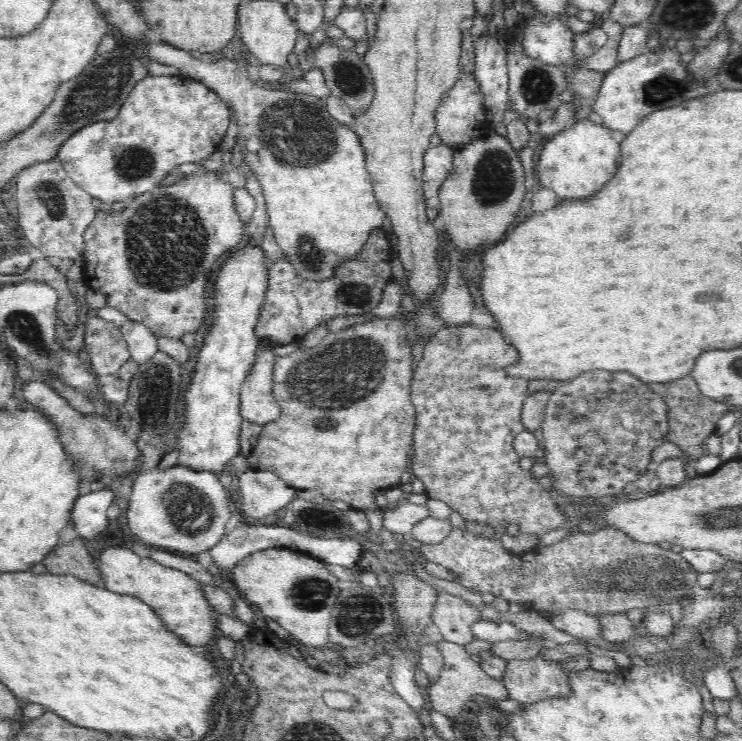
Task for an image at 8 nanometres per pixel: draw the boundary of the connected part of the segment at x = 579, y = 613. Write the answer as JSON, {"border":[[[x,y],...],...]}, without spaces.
{"border":[[[564,610],[564,614],[554,618],[551,622],[554,628],[576,636],[581,640],[589,641],[601,638],[600,623],[595,615],[583,610]]]}

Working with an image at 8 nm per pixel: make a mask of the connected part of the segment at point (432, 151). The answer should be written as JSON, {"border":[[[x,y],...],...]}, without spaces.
{"border":[[[444,145],[430,147],[423,156],[423,192],[426,199],[428,218],[439,222],[440,200],[439,192],[453,173],[453,158],[456,149]]]}

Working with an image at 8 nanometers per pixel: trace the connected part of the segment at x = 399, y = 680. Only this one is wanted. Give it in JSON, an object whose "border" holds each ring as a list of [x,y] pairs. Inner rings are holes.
{"border":[[[392,644],[392,666],[391,680],[399,692],[400,697],[410,705],[414,711],[420,712],[424,706],[425,700],[422,697],[421,690],[415,682],[415,665],[416,662],[410,656],[405,654],[402,646]]]}

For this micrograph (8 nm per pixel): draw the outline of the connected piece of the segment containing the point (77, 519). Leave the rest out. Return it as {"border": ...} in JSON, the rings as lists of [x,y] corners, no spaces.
{"border":[[[109,485],[103,490],[92,491],[76,499],[71,510],[71,522],[80,539],[94,540],[110,527],[106,510],[114,499],[115,494]]]}

